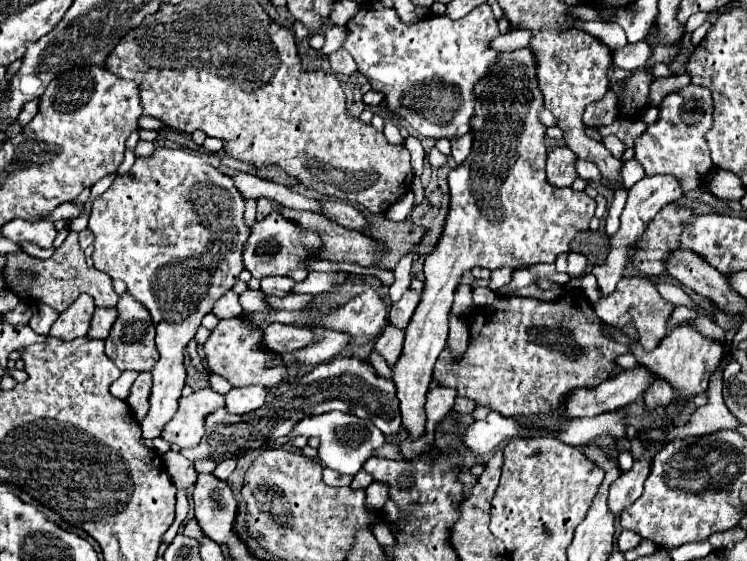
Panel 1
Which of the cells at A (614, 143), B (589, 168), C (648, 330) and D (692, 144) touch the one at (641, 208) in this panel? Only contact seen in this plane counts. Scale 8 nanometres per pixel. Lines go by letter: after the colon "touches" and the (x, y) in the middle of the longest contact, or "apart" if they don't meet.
A: apart
B: apart
C: touches (614, 288)
D: touches (670, 175)

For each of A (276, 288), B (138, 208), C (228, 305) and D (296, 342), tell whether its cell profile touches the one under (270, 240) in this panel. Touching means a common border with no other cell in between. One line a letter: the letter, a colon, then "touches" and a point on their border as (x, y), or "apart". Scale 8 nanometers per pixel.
A: touches (273, 275)
B: touches (243, 249)
C: apart
D: apart

